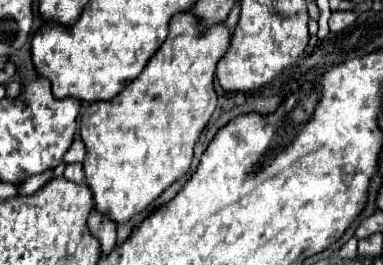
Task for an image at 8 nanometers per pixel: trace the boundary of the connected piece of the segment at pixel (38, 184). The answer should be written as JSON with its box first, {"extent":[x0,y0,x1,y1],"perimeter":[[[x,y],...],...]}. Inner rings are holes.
{"extent":[18,173,44,195],"perimeter":[[[44,173],[28,178],[18,185],[18,193],[21,195],[32,195],[44,185]]]}

